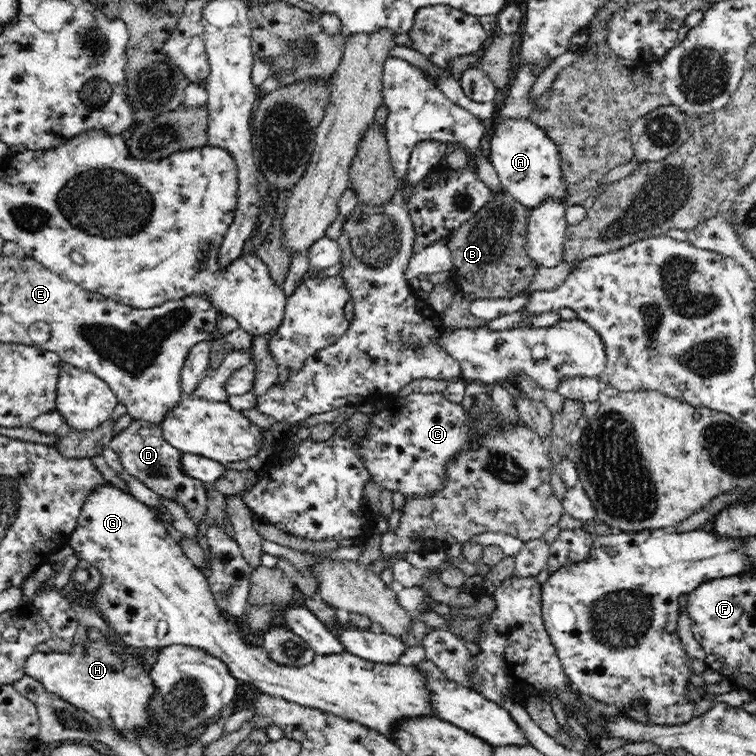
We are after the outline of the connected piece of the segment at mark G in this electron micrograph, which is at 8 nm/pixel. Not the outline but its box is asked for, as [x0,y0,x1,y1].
[69,482,436,742]

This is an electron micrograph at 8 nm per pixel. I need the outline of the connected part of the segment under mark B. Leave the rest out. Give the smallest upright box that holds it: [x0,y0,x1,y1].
[447,189,540,301]

